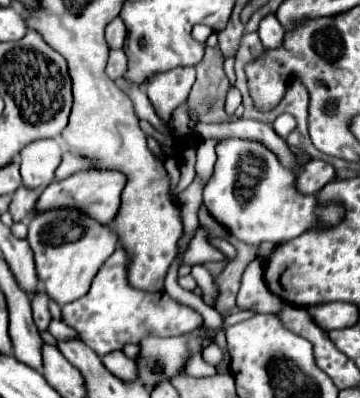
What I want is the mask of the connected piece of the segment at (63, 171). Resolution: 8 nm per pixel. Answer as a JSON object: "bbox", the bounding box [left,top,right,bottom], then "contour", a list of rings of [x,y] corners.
{"bbox":[56,155,90,179],"contour":[[[64,155],[64,159],[62,159],[62,163],[60,163],[60,167],[56,169],[56,177],[58,179],[66,179],[66,177],[70,177],[70,175],[74,175],[74,173],[78,173],[78,171],[82,171],[82,169],[90,169],[90,161],[86,159],[86,157],[80,157],[80,155]]]}

